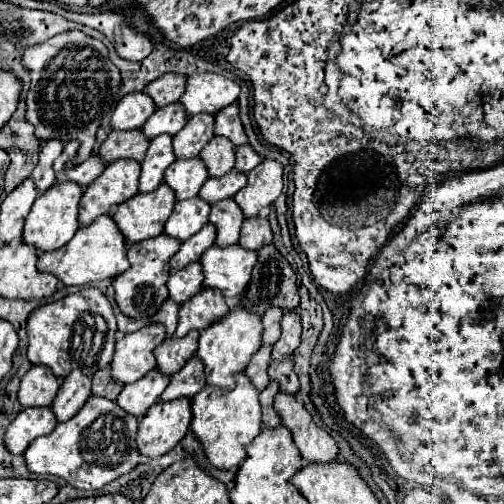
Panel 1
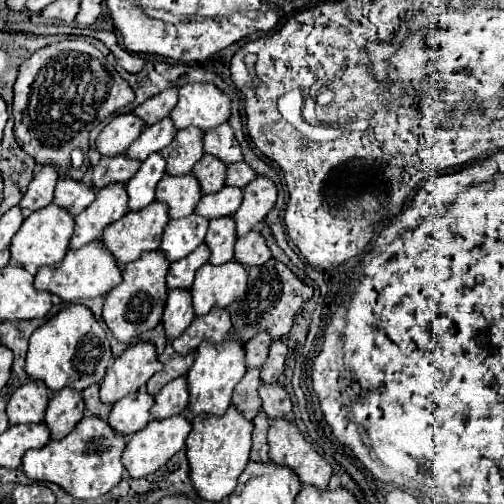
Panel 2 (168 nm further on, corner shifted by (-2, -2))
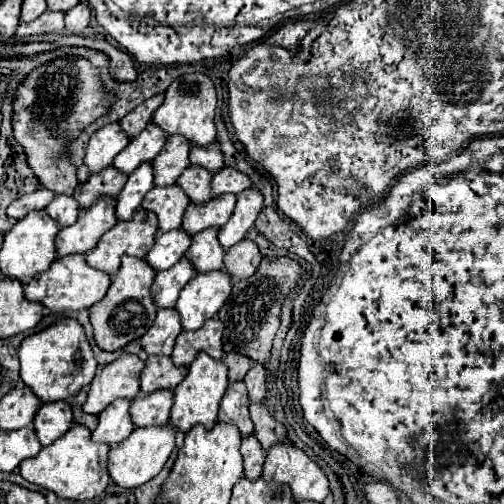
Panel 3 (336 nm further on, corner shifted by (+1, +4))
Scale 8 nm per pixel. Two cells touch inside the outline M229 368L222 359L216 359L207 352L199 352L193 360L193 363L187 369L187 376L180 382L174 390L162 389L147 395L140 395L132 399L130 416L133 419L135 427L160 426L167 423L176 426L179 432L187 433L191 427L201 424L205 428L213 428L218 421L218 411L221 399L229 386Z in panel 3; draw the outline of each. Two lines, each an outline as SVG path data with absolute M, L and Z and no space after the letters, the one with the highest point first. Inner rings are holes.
M199 352L187 369L187 376L173 391L174 400L171 407L169 423L176 426L179 432L187 433L191 427L201 424L213 428L218 421L221 399L229 386L229 368L222 359L216 359L207 352Z
M169 389L156 390L132 399L130 416L135 427L160 426L169 423L174 395Z

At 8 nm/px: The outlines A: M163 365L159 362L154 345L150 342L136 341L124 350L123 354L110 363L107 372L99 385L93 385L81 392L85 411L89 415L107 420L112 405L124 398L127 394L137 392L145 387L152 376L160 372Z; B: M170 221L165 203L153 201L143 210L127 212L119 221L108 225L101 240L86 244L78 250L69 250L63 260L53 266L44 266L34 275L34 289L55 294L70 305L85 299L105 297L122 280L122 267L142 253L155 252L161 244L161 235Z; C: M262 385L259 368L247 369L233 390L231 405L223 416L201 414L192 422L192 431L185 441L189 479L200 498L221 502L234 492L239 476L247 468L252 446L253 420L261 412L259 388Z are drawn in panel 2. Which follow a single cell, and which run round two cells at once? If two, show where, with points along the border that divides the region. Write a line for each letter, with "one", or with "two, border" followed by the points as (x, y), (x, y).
A: two, border (99, 384), (99, 398), (104, 403), (111, 405)
B: two, border (101, 240), (102, 244), (121, 268)
C: two, border (230, 405), (233, 405), (248, 420), (252, 421)

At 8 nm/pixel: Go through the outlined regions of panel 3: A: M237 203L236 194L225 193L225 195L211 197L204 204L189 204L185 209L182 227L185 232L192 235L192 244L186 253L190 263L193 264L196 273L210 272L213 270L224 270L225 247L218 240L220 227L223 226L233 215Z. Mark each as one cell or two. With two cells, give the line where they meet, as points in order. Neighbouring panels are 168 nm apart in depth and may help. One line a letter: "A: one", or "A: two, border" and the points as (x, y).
A: two, border (219, 227), (205, 227), (192, 235)

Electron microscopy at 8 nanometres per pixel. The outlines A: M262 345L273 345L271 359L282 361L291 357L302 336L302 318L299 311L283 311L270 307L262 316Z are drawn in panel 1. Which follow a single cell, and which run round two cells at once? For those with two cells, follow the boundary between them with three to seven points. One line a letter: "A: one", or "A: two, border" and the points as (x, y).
A: two, border (284, 311), (280, 320), (281, 333), (273, 345)

